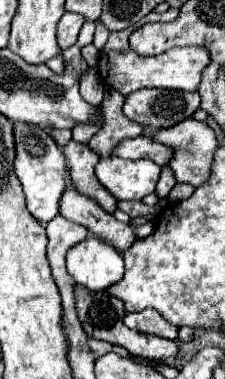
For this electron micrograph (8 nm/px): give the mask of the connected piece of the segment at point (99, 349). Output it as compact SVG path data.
M89 340L89 350L93 352L93 356L95 356L95 360L97 358L101 358L103 354L107 354L107 352L117 352L119 354L119 350L121 350L121 346L115 346L115 344L105 344L105 342L101 342L101 340Z

